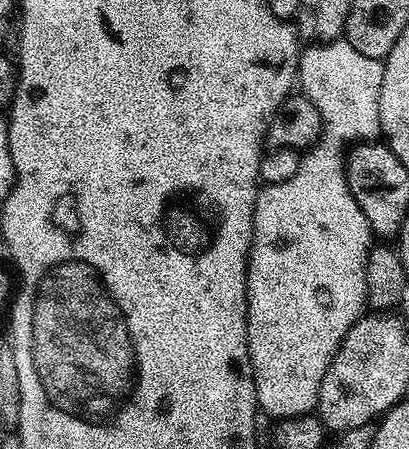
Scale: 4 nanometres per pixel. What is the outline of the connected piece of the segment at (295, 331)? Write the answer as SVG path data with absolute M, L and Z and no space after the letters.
M341 37L338 39L329 39L327 41L316 41L313 47L305 46L300 52L300 66L298 68L298 87L299 90L307 97L314 106L320 108L320 116L324 122L324 134L320 136L320 141L309 147L303 152L298 165L298 173L294 173L294 177L288 178L286 181L278 181L277 183L269 183L261 186L256 193L256 204L254 205L254 217L252 218L252 252L248 254L248 344L250 345L250 361L252 362L252 380L256 386L256 406L261 412L264 411L268 415L273 415L276 421L285 419L293 419L299 415L306 415L316 411L316 402L318 401L318 389L322 385L322 377L326 377L326 369L330 369L330 361L334 361L334 353L338 353L338 349L342 345L342 341L346 337L346 333L356 324L357 319L365 314L368 294L366 293L366 257L368 251L374 246L374 232L372 226L366 221L366 213L362 213L362 209L358 205L358 201L354 201L354 193L350 193L350 185L346 181L346 173L344 172L344 157L346 154L346 146L355 141L372 141L381 134L380 130L380 114L378 113L378 97L382 93L382 77L384 76L383 62L374 57L365 57L363 53L358 53L358 49L354 49L354 45L350 45L347 39Z

